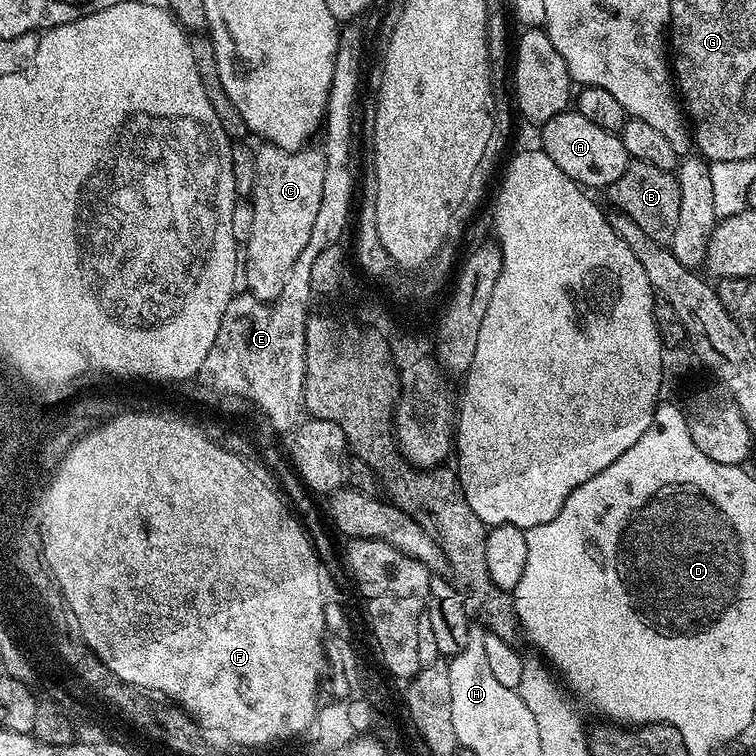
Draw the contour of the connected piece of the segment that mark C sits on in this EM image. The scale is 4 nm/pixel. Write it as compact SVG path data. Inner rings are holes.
M261 143L256 148L256 185L250 197L254 210L254 226L250 238L242 248L242 284L247 295L259 300L276 300L282 294L288 271L298 262L298 254L310 242L310 230L314 230L314 218L318 218L318 206L322 202L322 178L324 154L319 147L305 146L299 150L280 148L276 144Z

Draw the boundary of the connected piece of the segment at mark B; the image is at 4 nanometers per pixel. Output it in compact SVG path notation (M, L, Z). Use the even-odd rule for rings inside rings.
M632 160L626 166L626 174L606 189L606 196L615 211L628 215L634 226L650 234L654 242L668 244L671 241L678 226L678 206L682 206L682 190L672 172L658 170L658 166L650 166L650 162Z

